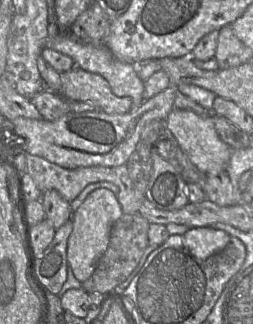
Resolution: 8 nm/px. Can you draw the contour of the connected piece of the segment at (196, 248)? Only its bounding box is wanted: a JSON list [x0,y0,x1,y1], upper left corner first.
[183,227,230,259]

